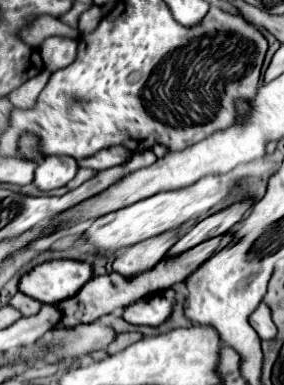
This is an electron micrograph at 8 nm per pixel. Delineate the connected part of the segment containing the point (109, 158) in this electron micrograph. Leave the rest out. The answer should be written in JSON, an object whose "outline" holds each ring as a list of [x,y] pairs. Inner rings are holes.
{"outline":[[[107,148],[103,152],[97,152],[95,156],[91,158],[83,158],[79,160],[77,164],[81,168],[91,168],[95,172],[101,172],[101,170],[107,170],[107,168],[113,168],[113,166],[119,166],[123,164],[131,154],[127,152],[127,148]]]}

